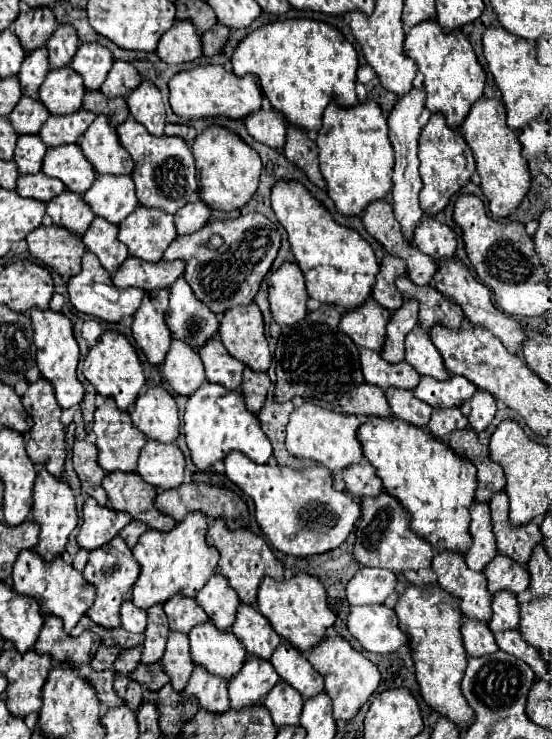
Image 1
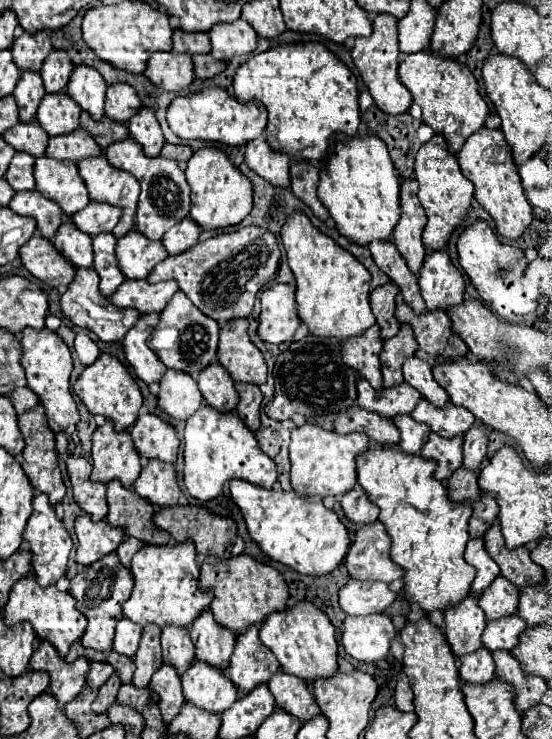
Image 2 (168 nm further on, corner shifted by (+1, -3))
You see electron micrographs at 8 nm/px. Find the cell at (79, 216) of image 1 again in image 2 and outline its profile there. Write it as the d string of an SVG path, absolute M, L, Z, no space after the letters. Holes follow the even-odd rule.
M72 221L62 223L62 227L58 229L58 235L52 243L58 249L58 253L62 253L76 269L92 267L92 261L94 261L92 237L78 231Z

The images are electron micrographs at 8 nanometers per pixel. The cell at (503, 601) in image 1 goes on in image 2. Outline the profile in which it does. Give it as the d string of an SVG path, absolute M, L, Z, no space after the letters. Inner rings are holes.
M518 615L502 617L496 621L488 621L482 643L488 651L512 651L518 645L520 633L526 629L526 623Z

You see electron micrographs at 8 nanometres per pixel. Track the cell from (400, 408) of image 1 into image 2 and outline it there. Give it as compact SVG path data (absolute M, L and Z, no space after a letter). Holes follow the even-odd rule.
M398 415L394 419L394 425L400 431L400 443L398 443L398 447L404 453L418 455L420 449L426 445L426 439L430 435L430 427L426 427L424 423L416 423L410 415Z

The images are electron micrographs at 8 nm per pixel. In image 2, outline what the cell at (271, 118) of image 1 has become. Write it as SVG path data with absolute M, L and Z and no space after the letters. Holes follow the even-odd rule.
M254 139L246 145L244 161L258 177L266 179L266 183L270 183L272 187L290 185L290 181L288 181L290 179L288 177L290 159L282 153L272 151L264 139Z

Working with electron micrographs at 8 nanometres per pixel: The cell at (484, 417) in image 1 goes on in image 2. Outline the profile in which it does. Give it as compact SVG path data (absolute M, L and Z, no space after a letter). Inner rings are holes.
M474 425L466 435L464 435L464 445L462 445L462 453L464 453L464 461L462 467L470 469L470 471L480 471L480 465L486 457L486 427L484 425Z

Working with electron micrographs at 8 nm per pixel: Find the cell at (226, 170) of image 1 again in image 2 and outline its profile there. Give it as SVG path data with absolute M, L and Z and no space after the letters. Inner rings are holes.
M218 149L196 151L188 161L186 181L190 183L190 201L192 201L190 217L204 231L238 225L252 209L252 183Z

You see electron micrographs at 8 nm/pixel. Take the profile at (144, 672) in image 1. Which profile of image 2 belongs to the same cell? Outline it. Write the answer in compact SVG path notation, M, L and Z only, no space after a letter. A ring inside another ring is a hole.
M122 685L120 691L118 691L118 699L116 701L122 703L122 705L130 705L136 711L142 711L142 707L148 705L148 701L152 701L152 693L150 693L148 687L138 689L134 685Z

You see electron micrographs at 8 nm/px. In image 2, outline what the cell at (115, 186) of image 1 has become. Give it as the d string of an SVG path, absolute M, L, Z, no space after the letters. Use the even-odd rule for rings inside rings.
M90 201L84 211L78 211L76 215L72 215L74 225L78 227L78 231L86 231L86 235L94 237L98 233L108 233L116 227L116 223L120 221L120 209L112 207L108 203L94 203Z

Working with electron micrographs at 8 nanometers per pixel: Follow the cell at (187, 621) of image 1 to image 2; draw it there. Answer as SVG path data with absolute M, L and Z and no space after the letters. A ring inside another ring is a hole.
M164 627L162 629L162 663L170 663L176 667L178 675L188 671L190 663L194 661L194 645L190 641L188 629L178 627Z

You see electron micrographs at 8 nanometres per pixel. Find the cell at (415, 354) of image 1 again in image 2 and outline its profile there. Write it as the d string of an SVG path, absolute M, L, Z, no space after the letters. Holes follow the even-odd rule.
M418 357L406 359L404 381L408 385L412 385L416 391L420 391L420 395L424 399L430 399L430 403L434 403L434 407L444 407L448 403L446 391L434 381L430 365L422 359L418 359Z

